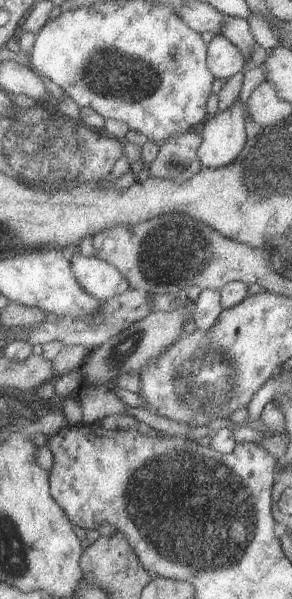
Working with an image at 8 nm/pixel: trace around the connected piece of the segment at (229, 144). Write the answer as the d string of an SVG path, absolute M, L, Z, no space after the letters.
M242 98L234 108L206 120L202 131L204 144L199 150L203 164L214 168L234 164L251 139L247 124L246 106Z

